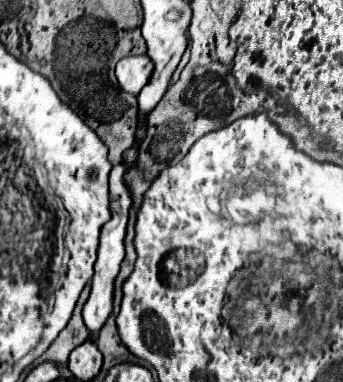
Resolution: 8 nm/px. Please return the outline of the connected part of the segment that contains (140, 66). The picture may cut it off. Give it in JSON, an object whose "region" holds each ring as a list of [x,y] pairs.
{"region":[[[148,55],[124,57],[116,65],[116,79],[118,79],[122,91],[138,95],[148,85],[152,71],[154,71],[154,63],[150,61]]]}

